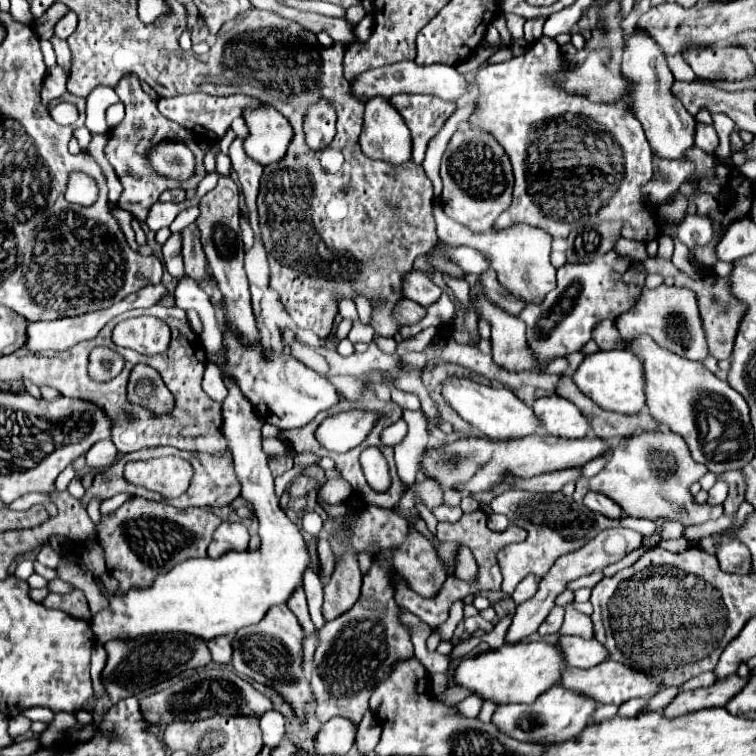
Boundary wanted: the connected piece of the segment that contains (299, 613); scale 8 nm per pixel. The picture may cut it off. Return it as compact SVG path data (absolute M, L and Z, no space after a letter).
M303 588L295 590L295 594L289 598L287 606L289 606L289 608L293 610L293 614L299 618L299 622L301 622L301 626L303 626L303 630L305 630L307 636L317 630L315 624L311 622L311 618L309 618L309 610L307 610L307 600L305 600L305 594L303 594Z

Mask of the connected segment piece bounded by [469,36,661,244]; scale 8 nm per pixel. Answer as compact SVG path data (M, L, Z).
M541 36L539 40L535 40L527 50L525 54L521 56L515 56L513 60L509 62L503 62L503 64L489 64L489 66L483 66L479 72L477 72L477 84L479 84L479 98L477 98L477 112L469 118L471 126L481 126L481 130L487 130L491 132L497 142L507 148L507 154L511 158L511 164L513 164L513 174L515 174L515 188L513 188L513 204L507 212L503 212L493 228L495 230L503 230L503 228L509 228L513 224L527 224L527 226L535 226L535 228L541 228L545 230L547 234L551 234L553 238L567 238L571 230L575 230L577 226L583 226L583 224L599 224L599 222L605 222L605 220L621 220L623 222L623 228L621 228L621 236L623 238L629 238L629 240L639 240L639 242L651 242L651 240L657 240L661 230L657 228L657 220L655 216L651 214L649 210L649 204L643 196L643 186L651 180L651 152L649 152L649 144L647 144L647 138L643 134L643 128L641 128L641 122L633 116L633 112L627 108L625 102L615 102L615 104L607 104L607 102L593 102L589 100L587 96L583 94L569 94L565 92L561 86L557 86L555 82L549 82L547 76L551 74L561 74L561 72L567 72L567 62L559 50L559 44L553 40L553 38L547 38L547 36Z

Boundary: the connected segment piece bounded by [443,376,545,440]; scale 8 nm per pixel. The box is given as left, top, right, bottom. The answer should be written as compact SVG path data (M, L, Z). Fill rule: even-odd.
M453 376L443 384L443 398L455 412L459 412L463 420L481 430L481 434L491 440L513 440L545 432L535 412L525 406L509 388L489 388L473 380Z

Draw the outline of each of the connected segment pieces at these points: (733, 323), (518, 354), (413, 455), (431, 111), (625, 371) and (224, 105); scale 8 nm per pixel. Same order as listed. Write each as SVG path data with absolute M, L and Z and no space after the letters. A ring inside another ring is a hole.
M677 272L677 274L673 274L673 276L675 276L675 286L689 288L689 290L693 290L695 296L697 296L699 316L701 316L701 322L703 322L703 330L705 330L709 354L715 356L717 360L729 360L729 358L731 358L731 350L733 350L733 340L735 340L737 328L739 328L743 316L747 314L747 306L731 294L731 282L729 282L729 278L709 276L709 278L705 278L705 280L691 280L691 278L685 276L683 272ZM721 308L727 308L727 310L721 312Z
M483 296L475 298L473 306L477 306L481 318L489 320L493 326L493 360L507 370L531 370L531 350L527 348L523 322Z
M405 410L403 420L409 424L409 434L401 444L395 446L395 462L399 478L411 486L421 468L421 456L425 452L429 436L427 436L427 422L421 410L417 412Z
M398 94L393 96L393 104L399 106L399 114L411 130L413 152L411 160L415 164L423 162L429 140L443 128L447 118L455 112L455 102L445 102L433 96L421 94Z
M609 350L589 354L579 370L573 374L577 388L589 396L597 406L621 414L639 414L645 408L645 372L643 362L629 350Z
M197 92L197 94L185 94L185 96L175 96L175 98L161 98L159 100L159 112L193 130L197 136L201 136L203 140L209 140L209 142L217 142L225 132L227 128L231 126L233 118L241 116L243 112L243 106L247 106L247 102L255 102L257 106L261 104L259 100L255 98L249 98L245 94L233 94L233 96L211 96L211 94L205 94L205 92Z

